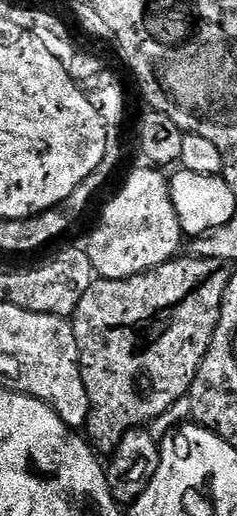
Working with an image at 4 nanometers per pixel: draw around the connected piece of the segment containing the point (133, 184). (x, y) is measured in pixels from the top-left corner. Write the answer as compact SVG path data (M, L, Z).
M158 167L134 169L126 177L122 190L102 209L102 218L85 246L92 259L92 267L99 278L115 281L140 275L160 267L179 256L184 234L176 207L172 205L170 183Z

